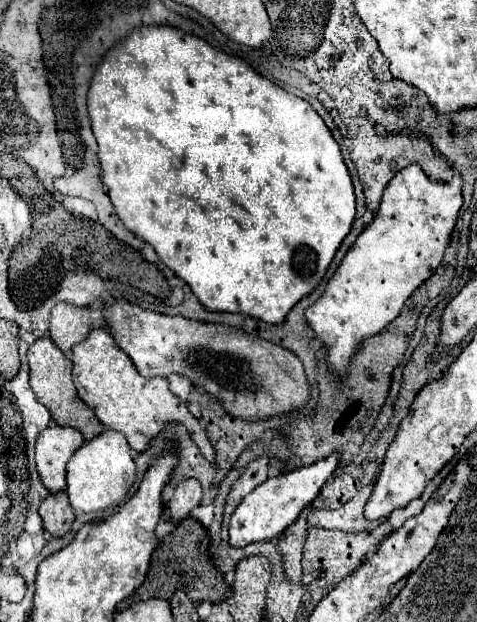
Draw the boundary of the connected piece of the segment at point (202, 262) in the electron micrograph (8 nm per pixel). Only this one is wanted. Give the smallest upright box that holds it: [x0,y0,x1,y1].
[87,25,355,323]

